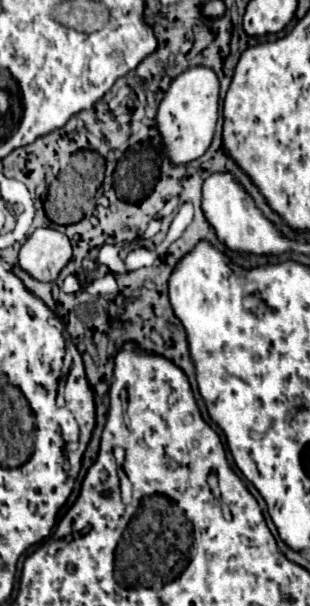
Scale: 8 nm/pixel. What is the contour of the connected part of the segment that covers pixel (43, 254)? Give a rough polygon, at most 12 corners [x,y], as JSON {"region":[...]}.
{"region":[[36,228],[20,248],[20,266],[54,282],[72,246],[54,228]]}

